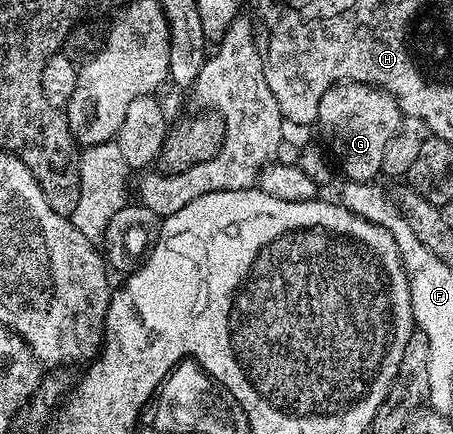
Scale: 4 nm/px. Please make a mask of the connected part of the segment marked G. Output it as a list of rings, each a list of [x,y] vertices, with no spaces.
[[[358,82],[335,83],[318,105],[315,124],[324,147],[339,162],[348,181],[370,183],[383,169],[385,147],[403,120],[399,103],[390,94]]]

